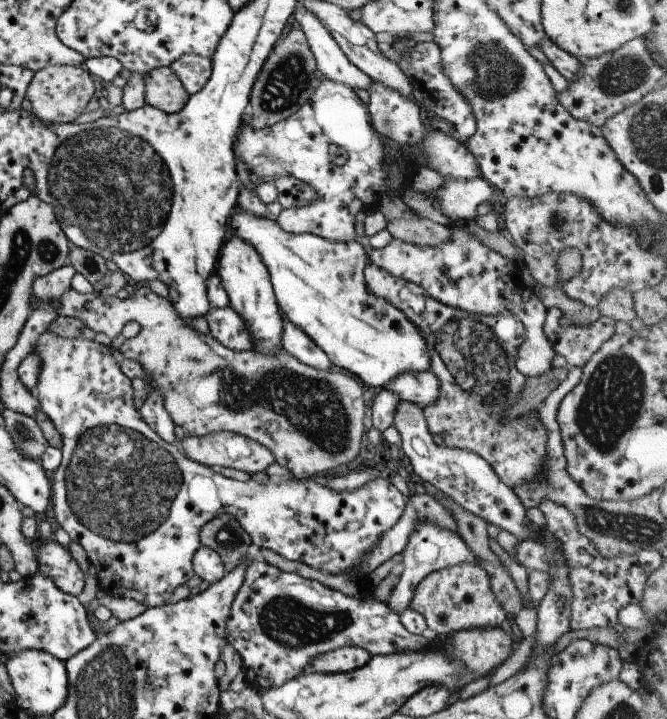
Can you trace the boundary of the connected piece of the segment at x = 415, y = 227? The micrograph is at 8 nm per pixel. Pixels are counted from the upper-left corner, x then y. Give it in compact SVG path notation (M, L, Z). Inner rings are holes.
M419 217L387 221L385 229L392 239L419 246L439 246L451 238L450 226Z

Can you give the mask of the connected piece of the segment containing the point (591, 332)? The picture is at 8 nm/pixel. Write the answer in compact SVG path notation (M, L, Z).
M547 309L543 334L554 353L565 358L566 367L583 368L599 346L615 333L614 321L600 315L587 326L575 326L564 321L559 310Z

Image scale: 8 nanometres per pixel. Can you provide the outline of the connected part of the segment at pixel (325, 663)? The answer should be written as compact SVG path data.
M347 645L314 657L309 664L309 669L318 674L347 673L363 667L370 658L371 655L365 650Z

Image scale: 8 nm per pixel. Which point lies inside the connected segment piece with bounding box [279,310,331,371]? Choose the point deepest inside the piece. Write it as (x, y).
(294, 342)

